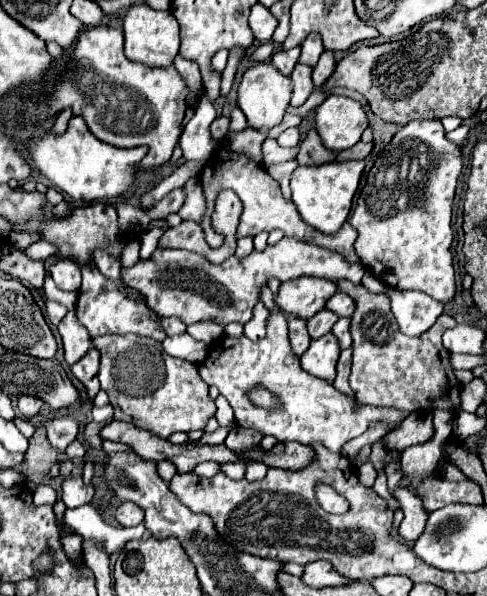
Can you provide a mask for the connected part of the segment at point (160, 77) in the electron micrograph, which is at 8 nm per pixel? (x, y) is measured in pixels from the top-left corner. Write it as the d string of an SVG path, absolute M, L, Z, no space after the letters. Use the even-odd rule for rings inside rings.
M95 26L95 28L81 30L79 42L77 42L75 52L73 52L73 60L67 62L67 70L59 78L57 88L41 104L27 102L25 112L39 118L39 120L45 120L49 114L55 114L55 112L65 110L67 106L73 106L73 114L85 116L89 130L99 140L113 144L117 148L149 146L149 154L143 158L141 168L153 168L153 166L165 164L171 158L173 148L183 132L183 122L187 124L191 120L191 116L195 112L195 104L197 104L197 96L185 88L175 66L149 68L149 66L143 66L139 62L131 62L123 54L123 32L119 28Z

